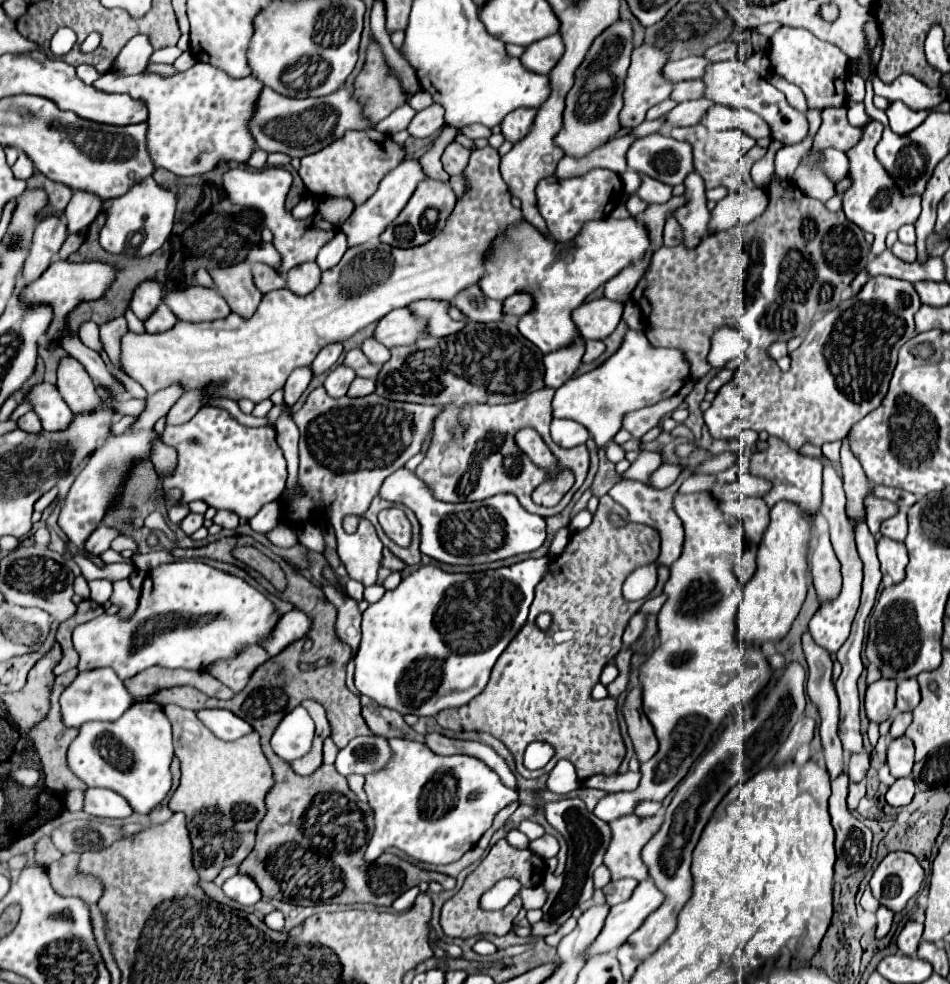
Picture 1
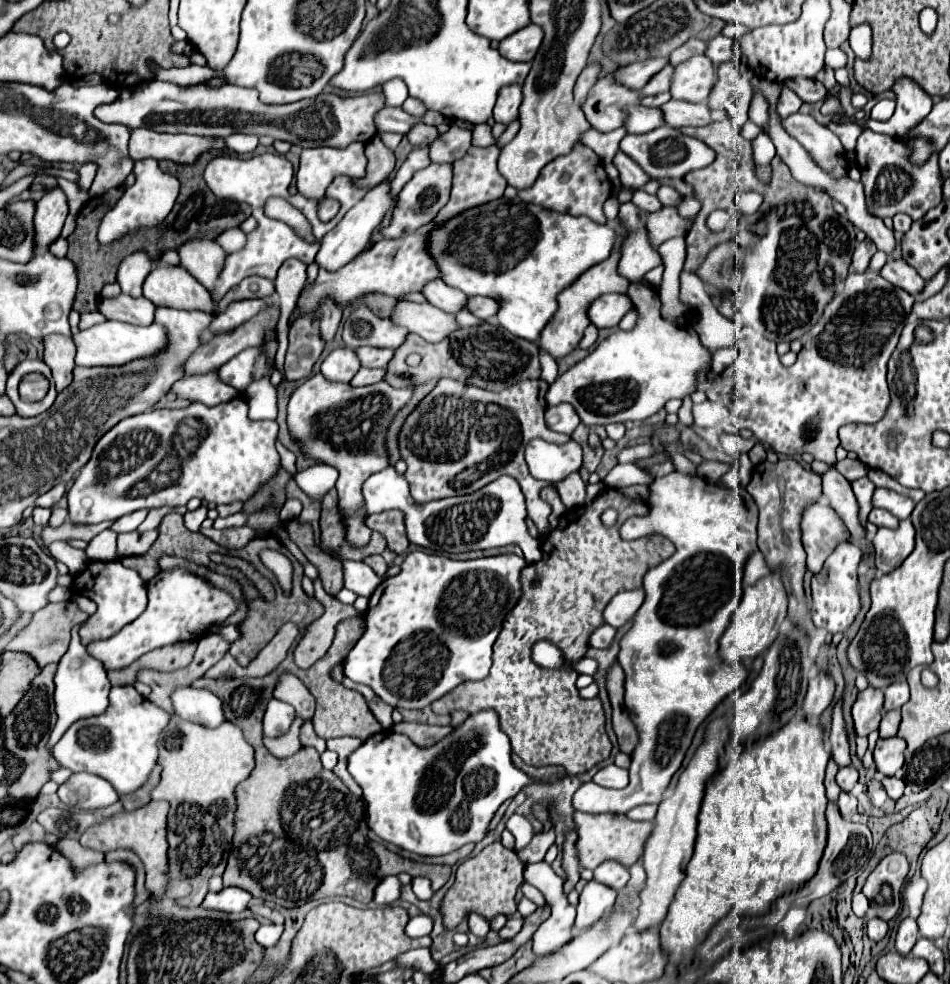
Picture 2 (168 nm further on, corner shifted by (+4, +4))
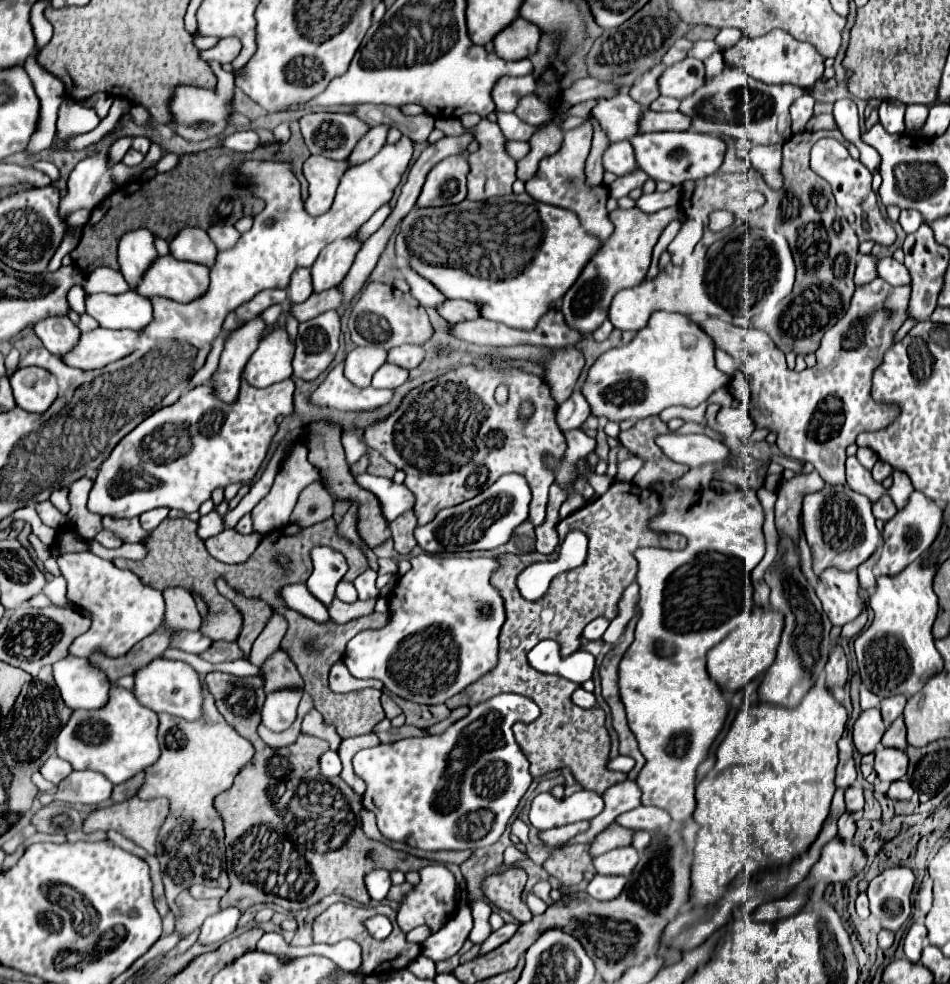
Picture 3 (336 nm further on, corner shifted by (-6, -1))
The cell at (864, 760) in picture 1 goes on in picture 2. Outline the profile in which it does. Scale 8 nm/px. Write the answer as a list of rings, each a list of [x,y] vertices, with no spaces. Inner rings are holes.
[[[840,768],[836,774],[836,782],[844,792],[850,792],[858,782],[858,772],[854,768]]]

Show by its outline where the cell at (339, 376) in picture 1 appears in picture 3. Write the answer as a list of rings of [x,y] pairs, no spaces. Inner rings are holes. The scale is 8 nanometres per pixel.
[[[356,347],[346,355],[344,375],[356,387],[370,385],[372,375],[384,365],[386,351],[380,347]]]

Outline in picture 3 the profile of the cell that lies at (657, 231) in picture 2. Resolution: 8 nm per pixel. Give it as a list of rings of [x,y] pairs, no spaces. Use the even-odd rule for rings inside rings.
[[[632,207],[626,211],[618,209],[610,213],[610,219],[616,227],[612,237],[606,239],[602,249],[594,255],[594,259],[586,265],[574,287],[570,287],[570,291],[566,291],[562,299],[562,313],[570,329],[578,331],[584,337],[590,337],[606,321],[612,297],[620,289],[636,287],[646,279],[652,261],[652,249],[658,243],[666,225],[678,219],[678,211],[680,211],[678,207],[668,207],[658,213],[644,213],[638,207]]]

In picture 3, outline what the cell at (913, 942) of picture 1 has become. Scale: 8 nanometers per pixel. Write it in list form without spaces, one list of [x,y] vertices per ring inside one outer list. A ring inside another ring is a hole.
[[[914,923],[906,935],[906,941],[904,941],[904,953],[910,961],[920,961],[924,941],[926,941],[926,927],[920,923]]]

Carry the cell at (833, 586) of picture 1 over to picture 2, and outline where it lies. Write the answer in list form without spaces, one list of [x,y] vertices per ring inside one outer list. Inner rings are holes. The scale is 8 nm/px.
[[[812,502],[802,512],[802,544],[808,554],[806,568],[814,574],[822,570],[824,560],[836,550],[838,544],[850,540],[846,524],[836,510],[822,502]]]

